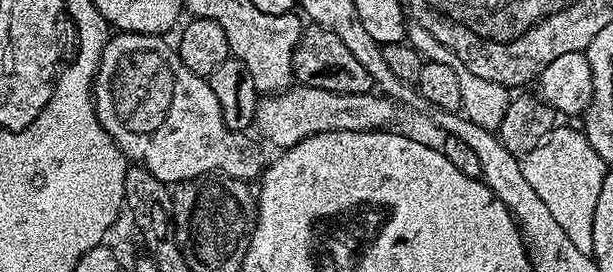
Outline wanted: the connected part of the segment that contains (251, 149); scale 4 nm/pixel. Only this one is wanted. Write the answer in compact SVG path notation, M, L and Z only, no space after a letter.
M120 31L108 39L101 62L94 69L93 95L101 126L128 161L141 165L153 174L153 178L168 186L178 186L185 180L212 174L232 176L234 180L258 181L265 167L265 159L258 146L250 140L250 135L234 132L225 126L217 94L213 94L210 83L204 77L193 74L193 70L181 62L178 51L172 45L170 48L165 41L163 36Z

